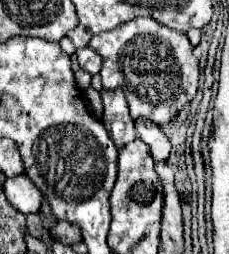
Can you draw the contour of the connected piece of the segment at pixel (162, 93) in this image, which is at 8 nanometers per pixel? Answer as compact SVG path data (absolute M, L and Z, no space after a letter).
M133 18L123 26L91 38L91 48L103 56L103 88L123 88L131 116L147 118L159 126L169 124L193 100L199 84L199 62L193 58L189 38L153 18Z

